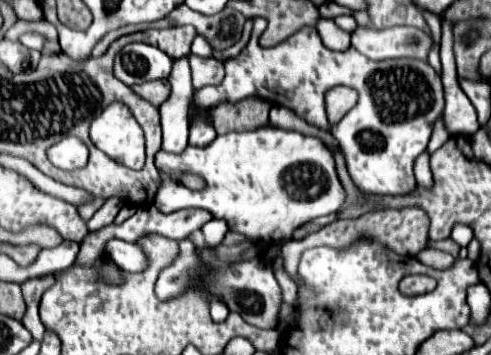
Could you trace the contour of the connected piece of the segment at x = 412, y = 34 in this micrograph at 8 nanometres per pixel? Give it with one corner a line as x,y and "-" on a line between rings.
358,27
352,33
352,47
372,61
414,57
426,59
432,45
432,37
414,27
390,27
372,29

